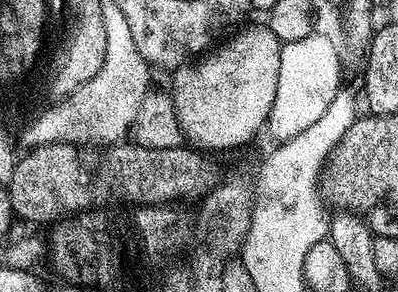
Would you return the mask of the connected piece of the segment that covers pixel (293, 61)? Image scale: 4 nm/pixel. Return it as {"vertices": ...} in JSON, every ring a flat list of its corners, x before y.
{"vertices":[[314,32,303,36,303,40,284,43,281,47,279,88,269,113,268,133,273,133,277,140,286,140,298,136,299,132,306,131,316,122,343,86,341,62,343,54,338,43,327,35]]}

